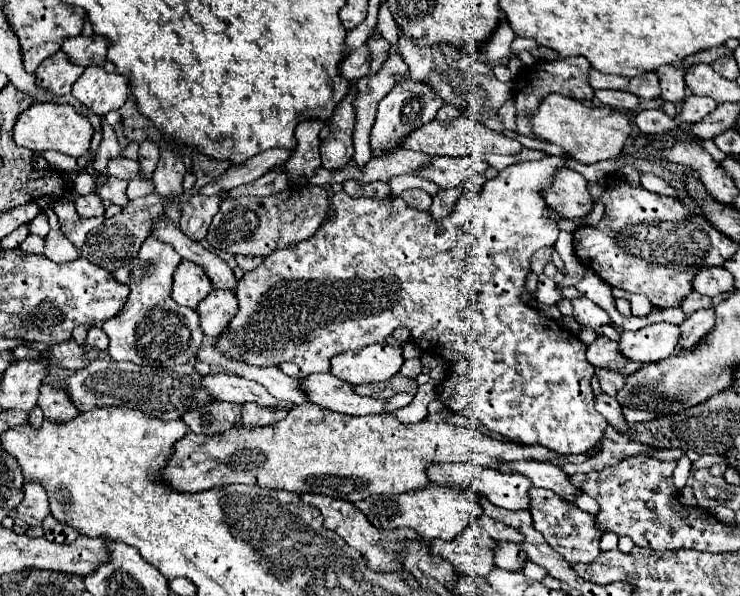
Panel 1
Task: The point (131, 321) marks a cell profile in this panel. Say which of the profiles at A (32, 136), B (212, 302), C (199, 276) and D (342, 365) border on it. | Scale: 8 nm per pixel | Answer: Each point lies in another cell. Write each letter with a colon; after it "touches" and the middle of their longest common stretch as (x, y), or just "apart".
A: apart
B: touches (199, 324)
C: touches (172, 290)
D: apart

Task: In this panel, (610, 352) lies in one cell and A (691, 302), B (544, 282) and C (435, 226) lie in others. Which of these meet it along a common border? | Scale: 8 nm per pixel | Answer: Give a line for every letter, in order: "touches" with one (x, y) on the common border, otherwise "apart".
A: apart
B: apart
C: touches (588, 360)

